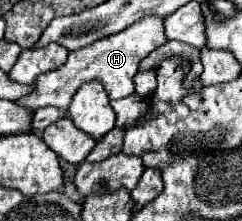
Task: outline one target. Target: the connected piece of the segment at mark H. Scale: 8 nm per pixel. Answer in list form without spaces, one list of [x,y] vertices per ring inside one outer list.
[[[148,16],[146,20],[140,20],[138,24],[132,24],[130,28],[126,28],[118,34],[112,34],[112,36],[102,38],[102,40],[86,46],[86,48],[70,52],[64,66],[38,76],[36,82],[32,84],[32,92],[18,98],[16,104],[24,106],[30,112],[36,112],[44,106],[54,106],[54,108],[60,108],[60,110],[68,110],[74,92],[84,82],[90,82],[90,80],[102,80],[102,84],[104,84],[106,92],[110,94],[110,98],[126,98],[134,92],[132,78],[138,72],[140,60],[144,60],[152,50],[156,50],[164,42],[166,42],[164,20]]]

